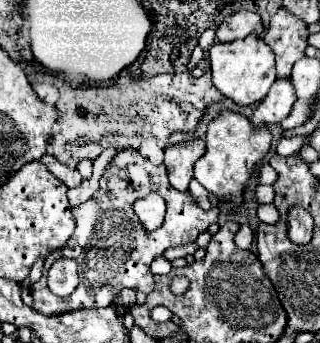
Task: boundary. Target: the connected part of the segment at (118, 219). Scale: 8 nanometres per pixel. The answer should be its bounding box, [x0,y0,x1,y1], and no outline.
[31,150,219,316]

